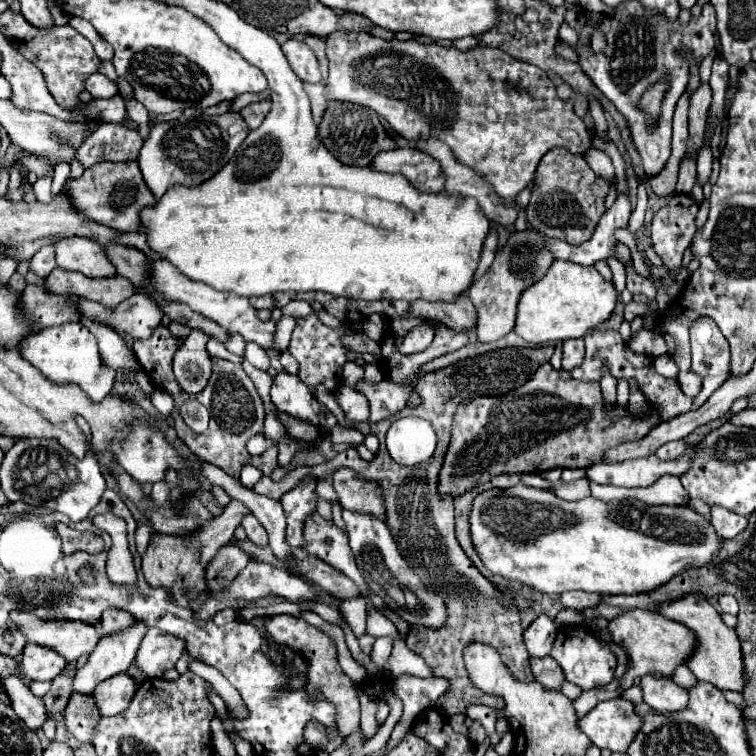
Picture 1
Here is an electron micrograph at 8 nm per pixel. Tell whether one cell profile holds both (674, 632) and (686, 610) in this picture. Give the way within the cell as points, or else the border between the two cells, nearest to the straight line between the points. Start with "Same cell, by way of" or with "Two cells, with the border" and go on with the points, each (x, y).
Two cells, with the border (659, 612), (662, 616), (682, 623), (697, 636), (697, 650), (693, 652), (693, 656), (686, 664)

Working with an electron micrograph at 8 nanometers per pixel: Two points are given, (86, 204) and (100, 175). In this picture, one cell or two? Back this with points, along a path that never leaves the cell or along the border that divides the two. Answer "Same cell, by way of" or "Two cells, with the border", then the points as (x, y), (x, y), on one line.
Same cell, by way of (95, 197)

